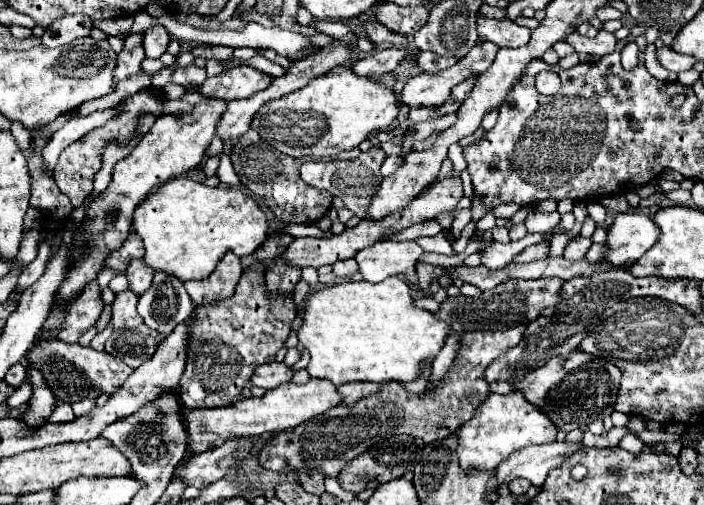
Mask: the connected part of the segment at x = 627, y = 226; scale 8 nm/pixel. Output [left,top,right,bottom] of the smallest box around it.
[604,212,658,266]

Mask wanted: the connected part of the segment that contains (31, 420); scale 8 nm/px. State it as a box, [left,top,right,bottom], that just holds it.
[20,370,56,428]

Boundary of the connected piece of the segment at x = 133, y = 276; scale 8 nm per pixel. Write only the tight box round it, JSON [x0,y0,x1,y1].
[126,260,154,296]

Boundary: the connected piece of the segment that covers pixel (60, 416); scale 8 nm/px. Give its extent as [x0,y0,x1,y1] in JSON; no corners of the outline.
[50,404,72,422]

